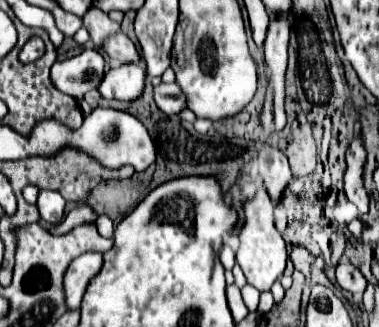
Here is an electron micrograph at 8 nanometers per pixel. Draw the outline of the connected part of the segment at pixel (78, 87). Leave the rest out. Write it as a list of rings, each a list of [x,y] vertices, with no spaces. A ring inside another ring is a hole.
[[[86,48],[76,57],[52,65],[54,87],[78,102],[82,100],[84,91],[100,85],[100,77],[104,77],[104,57],[93,48]]]

